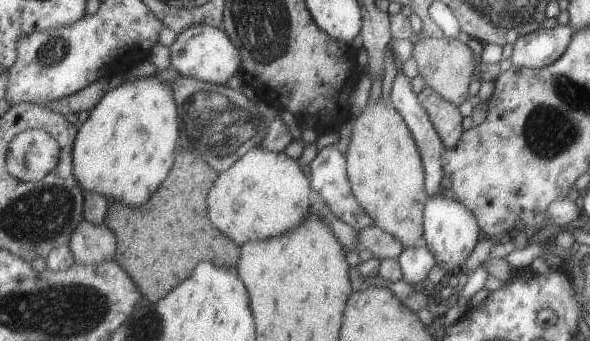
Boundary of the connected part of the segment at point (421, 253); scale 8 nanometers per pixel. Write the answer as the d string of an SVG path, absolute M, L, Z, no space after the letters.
M424 244L418 247L404 248L398 258L403 280L412 287L420 281L426 282L428 272L436 265L434 254Z

